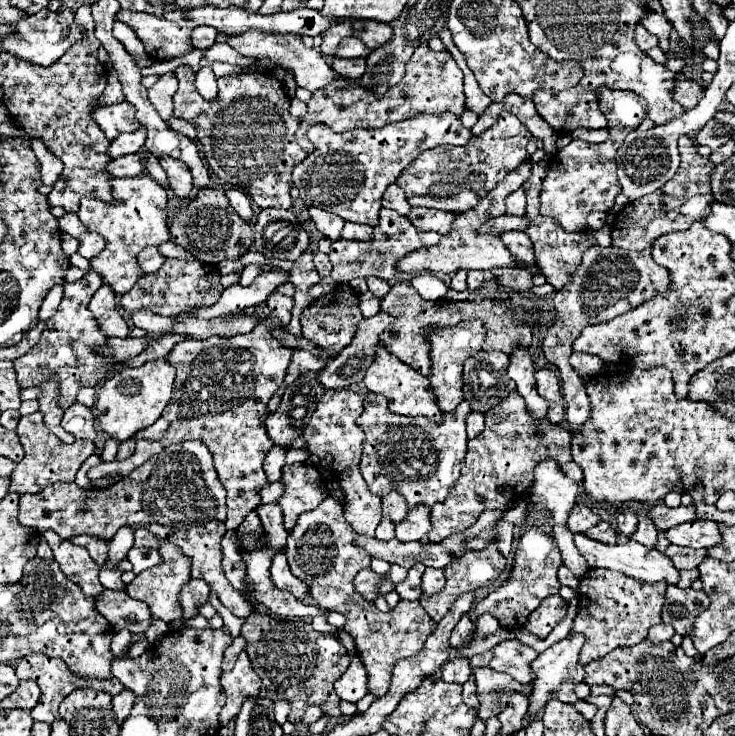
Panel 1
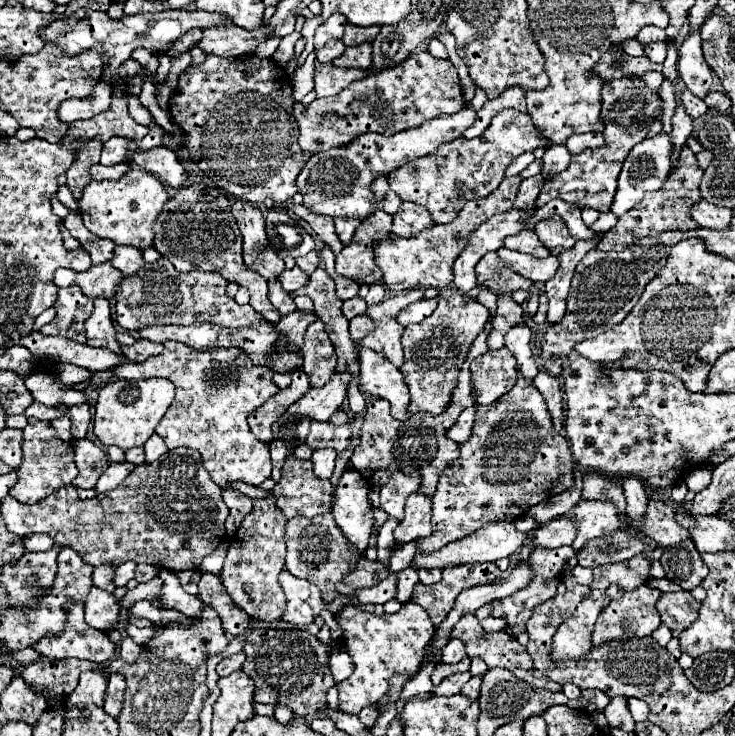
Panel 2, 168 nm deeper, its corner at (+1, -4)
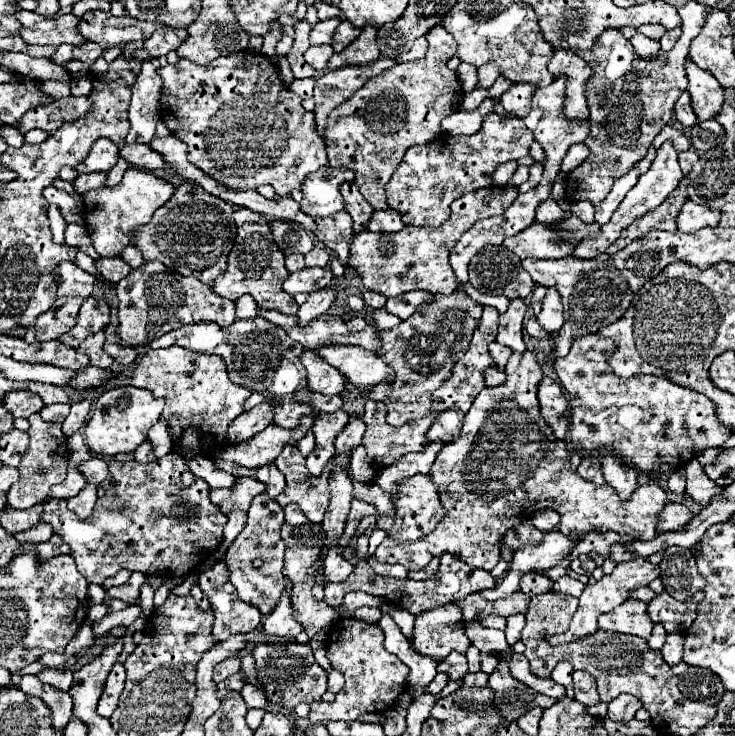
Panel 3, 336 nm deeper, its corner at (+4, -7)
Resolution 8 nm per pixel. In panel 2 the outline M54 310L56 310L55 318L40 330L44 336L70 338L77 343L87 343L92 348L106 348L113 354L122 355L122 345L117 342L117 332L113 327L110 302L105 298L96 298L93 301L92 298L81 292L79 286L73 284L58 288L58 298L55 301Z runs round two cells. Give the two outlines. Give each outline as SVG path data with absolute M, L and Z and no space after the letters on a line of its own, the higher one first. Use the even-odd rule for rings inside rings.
M73 284L58 288L54 305L56 316L40 332L44 336L65 337L77 343L86 343L85 321L93 309L93 299L83 294L79 286Z
M96 298L93 312L85 321L86 343L92 348L106 348L113 354L122 355L122 345L117 342L112 319L110 302L105 298Z

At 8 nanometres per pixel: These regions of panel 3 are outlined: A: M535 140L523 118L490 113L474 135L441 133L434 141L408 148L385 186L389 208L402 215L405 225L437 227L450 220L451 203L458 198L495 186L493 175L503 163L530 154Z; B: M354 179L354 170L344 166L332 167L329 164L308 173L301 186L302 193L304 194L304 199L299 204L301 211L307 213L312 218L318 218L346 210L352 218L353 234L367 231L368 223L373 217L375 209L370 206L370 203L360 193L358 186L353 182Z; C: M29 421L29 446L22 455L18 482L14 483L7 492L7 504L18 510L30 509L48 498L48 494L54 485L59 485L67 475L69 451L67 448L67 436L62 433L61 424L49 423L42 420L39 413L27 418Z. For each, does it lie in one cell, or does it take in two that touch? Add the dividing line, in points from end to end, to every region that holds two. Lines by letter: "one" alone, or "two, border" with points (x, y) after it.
A: one
B: two, border (352, 183), (344, 183), (340, 187), (340, 194), (344, 199), (345, 209)
C: one

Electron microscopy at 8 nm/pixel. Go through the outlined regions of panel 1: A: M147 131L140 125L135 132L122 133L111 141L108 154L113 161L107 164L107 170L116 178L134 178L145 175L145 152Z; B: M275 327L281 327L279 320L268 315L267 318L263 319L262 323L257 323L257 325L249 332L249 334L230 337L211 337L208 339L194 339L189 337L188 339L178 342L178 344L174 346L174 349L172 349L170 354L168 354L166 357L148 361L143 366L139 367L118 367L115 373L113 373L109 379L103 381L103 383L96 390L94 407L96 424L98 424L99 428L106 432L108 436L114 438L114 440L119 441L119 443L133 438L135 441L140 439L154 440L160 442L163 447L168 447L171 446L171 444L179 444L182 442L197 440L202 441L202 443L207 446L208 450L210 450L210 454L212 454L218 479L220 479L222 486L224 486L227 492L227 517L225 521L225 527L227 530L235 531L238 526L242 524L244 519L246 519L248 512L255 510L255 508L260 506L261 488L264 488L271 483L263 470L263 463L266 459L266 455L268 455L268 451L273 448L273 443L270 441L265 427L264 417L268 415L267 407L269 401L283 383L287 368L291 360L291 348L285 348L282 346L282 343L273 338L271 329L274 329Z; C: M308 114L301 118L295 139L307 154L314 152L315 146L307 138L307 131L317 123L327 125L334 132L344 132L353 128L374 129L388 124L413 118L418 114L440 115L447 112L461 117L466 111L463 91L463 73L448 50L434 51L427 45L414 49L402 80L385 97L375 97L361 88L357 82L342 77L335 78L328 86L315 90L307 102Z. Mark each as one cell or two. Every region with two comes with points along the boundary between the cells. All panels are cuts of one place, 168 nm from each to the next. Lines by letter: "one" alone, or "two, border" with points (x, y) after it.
A: two, border (143, 153), (126, 153), (113, 159)
B: two, border (165, 357), (175, 370), (169, 399), (160, 416), (146, 427), (139, 429), (132, 437)
C: one

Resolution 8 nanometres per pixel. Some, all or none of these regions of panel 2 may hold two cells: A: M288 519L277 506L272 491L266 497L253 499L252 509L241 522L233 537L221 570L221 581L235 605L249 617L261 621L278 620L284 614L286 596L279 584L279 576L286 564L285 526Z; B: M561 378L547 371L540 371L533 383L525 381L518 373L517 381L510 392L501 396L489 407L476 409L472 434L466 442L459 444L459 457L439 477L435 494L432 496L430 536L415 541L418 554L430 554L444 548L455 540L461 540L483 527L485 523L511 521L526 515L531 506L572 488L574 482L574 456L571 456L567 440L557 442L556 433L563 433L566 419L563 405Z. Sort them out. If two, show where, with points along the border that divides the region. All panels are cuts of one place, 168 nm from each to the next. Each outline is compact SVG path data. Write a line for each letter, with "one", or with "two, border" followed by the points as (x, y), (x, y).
A: one
B: two, border (533, 383), (532, 385), (544, 400), (553, 429), (556, 432)

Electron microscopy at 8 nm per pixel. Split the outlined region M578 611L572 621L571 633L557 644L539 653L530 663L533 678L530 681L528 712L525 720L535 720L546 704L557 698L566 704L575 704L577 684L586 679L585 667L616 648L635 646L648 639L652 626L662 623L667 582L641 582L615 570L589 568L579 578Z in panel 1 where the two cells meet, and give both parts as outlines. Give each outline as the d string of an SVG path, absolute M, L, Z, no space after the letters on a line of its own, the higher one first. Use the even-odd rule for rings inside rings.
M589 567L579 581L578 611L570 634L582 634L585 638L579 653L579 662L583 667L616 648L635 646L648 639L650 628L663 622L661 614L669 586L667 582L641 582L615 570Z
M569 634L557 644L553 644L544 652L539 653L535 660L530 663L533 678L530 681L531 692L525 720L535 720L536 716L544 710L546 704L554 698L566 704L576 703L578 695L575 693L575 687L586 679L585 667L579 662L579 653L584 641L585 638L582 634Z

